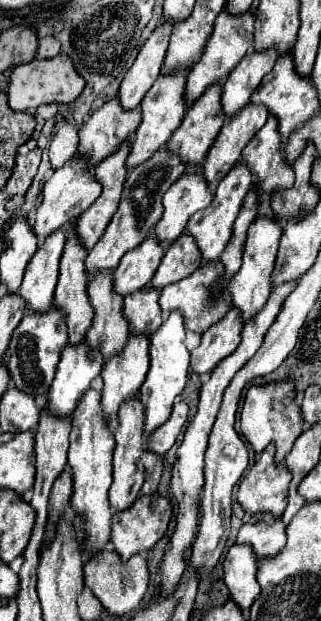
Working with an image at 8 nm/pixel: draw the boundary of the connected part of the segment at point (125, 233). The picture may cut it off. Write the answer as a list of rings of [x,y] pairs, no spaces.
[[[166,149],[152,155],[150,161],[146,161],[144,165],[138,165],[128,173],[124,191],[120,197],[120,207],[112,217],[108,229],[104,231],[104,237],[94,245],[94,249],[86,257],[88,279],[94,279],[94,275],[102,271],[114,271],[122,255],[126,255],[130,249],[136,249],[136,245],[152,237],[154,227],[158,225],[160,215],[164,211],[162,197],[170,189],[170,185],[182,177],[182,173],[184,173],[184,163],[176,161],[176,157],[172,157]]]

